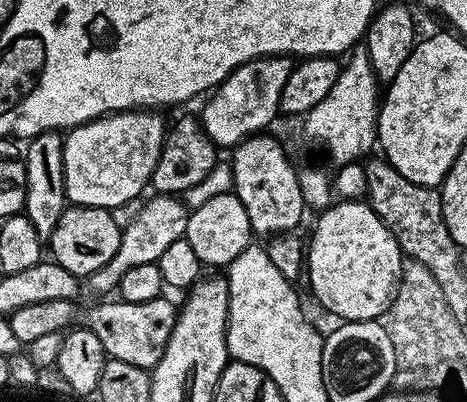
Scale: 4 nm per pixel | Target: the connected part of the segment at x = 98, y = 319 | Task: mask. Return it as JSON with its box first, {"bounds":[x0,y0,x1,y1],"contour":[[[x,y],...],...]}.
{"bounds":[83,297,177,369],"contour":[[[167,297],[137,303],[108,302],[112,301],[93,302],[96,304],[85,313],[83,326],[92,330],[99,341],[102,341],[102,349],[105,350],[107,358],[126,361],[129,365],[145,369],[156,367],[176,324],[177,304],[172,304]]]}

